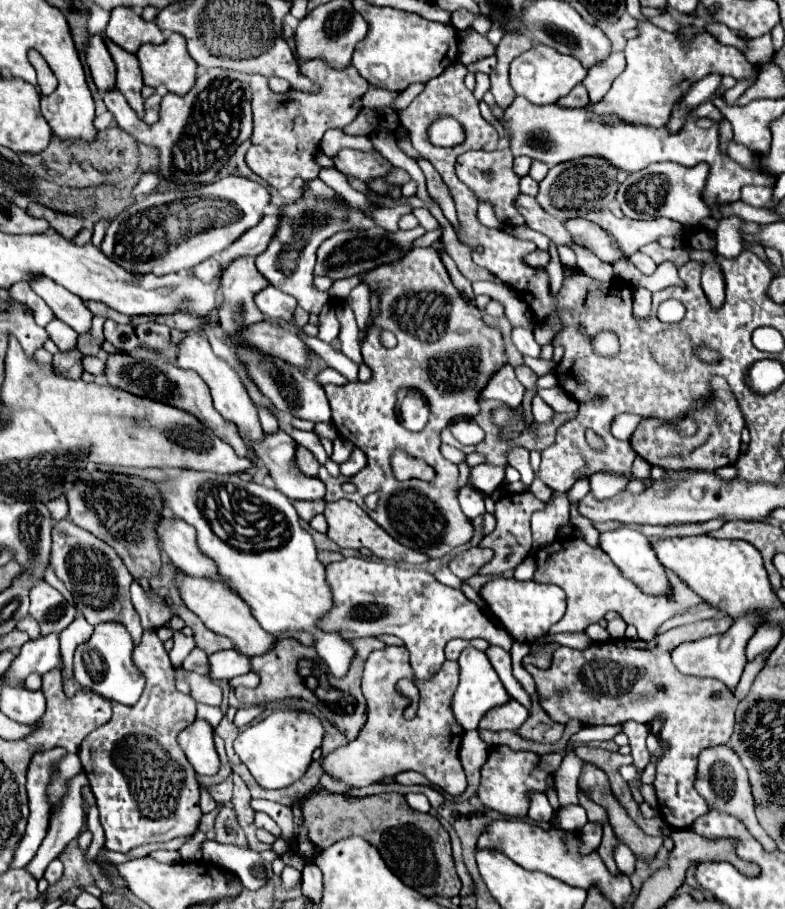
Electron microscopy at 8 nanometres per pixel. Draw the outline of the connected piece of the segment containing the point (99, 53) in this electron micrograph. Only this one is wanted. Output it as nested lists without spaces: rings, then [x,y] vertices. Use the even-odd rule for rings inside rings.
[[[94,34],[86,44],[86,62],[90,66],[92,78],[98,90],[104,94],[108,88],[112,90],[116,84],[116,64],[106,48],[106,38],[102,34]]]

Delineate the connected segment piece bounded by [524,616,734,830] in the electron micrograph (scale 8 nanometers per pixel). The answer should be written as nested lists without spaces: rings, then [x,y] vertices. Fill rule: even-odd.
[[[718,616],[710,620],[700,620],[692,624],[684,624],[678,628],[672,628],[660,636],[656,636],[650,642],[644,640],[612,640],[602,642],[600,646],[594,642],[588,646],[588,650],[572,650],[572,648],[558,648],[552,656],[552,666],[548,670],[538,670],[536,666],[524,666],[532,678],[536,680],[536,692],[540,698],[540,706],[544,712],[558,724],[566,724],[568,720],[576,718],[584,726],[604,726],[604,724],[618,724],[622,726],[626,720],[638,722],[638,712],[658,712],[662,718],[660,738],[670,744],[670,750],[664,752],[664,758],[658,762],[658,772],[654,780],[660,814],[662,820],[668,822],[674,830],[690,828],[692,822],[708,812],[708,804],[704,798],[700,798],[698,792],[694,792],[694,778],[696,778],[696,764],[698,754],[716,744],[726,744],[732,736],[734,728],[734,712],[730,712],[730,692],[720,680],[714,678],[696,678],[696,676],[682,676],[678,668],[672,664],[670,652],[682,642],[694,642],[706,636],[722,634],[732,626],[732,616]],[[556,690],[564,690],[564,696],[554,696]]]

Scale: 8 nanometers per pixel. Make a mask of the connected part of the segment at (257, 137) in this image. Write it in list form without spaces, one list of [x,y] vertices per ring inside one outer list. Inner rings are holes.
[[[308,60],[298,66],[298,72],[318,84],[320,90],[310,94],[290,88],[284,94],[276,94],[268,88],[268,80],[264,76],[250,76],[250,90],[254,96],[254,132],[250,138],[252,146],[246,154],[246,164],[276,190],[290,186],[294,176],[302,176],[304,180],[318,178],[320,166],[314,162],[318,138],[322,138],[328,128],[344,128],[350,124],[362,110],[362,96],[370,86],[354,66],[336,70],[322,60]]]

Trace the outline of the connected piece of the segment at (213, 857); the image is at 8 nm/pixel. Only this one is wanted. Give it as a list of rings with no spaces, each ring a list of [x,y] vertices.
[[[206,840],[202,848],[206,862],[234,872],[248,890],[260,890],[272,876],[270,862],[262,860],[262,856],[250,848],[220,844],[212,840]]]

